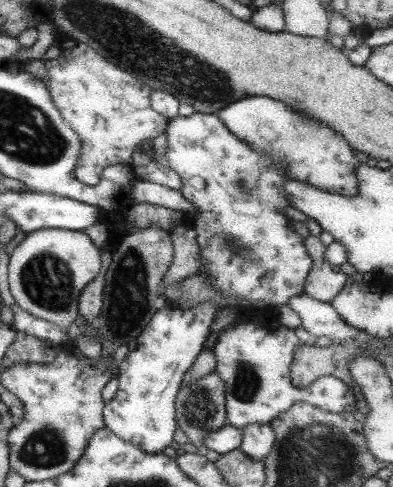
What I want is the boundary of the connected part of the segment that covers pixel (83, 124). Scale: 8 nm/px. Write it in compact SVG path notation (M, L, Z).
M59 35L57 42L49 46L42 59L49 77L49 80L43 81L49 96L63 120L77 133L81 143L79 158L73 172L76 180L84 186L95 186L102 171L111 165L131 164L131 155L137 146L148 140L152 141L164 132L169 120L150 107L151 89L128 72L119 70L115 64L105 61L91 48L83 47L74 39Z

